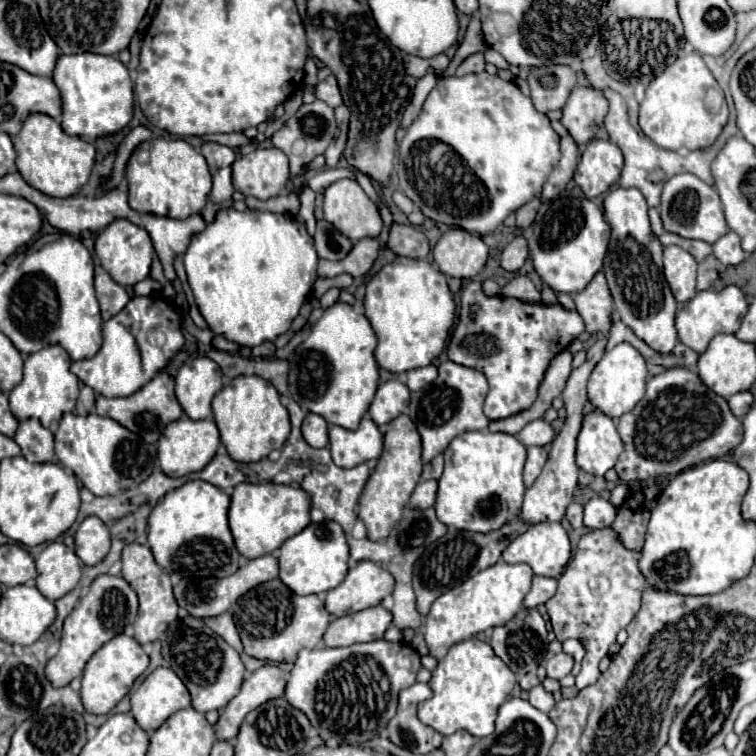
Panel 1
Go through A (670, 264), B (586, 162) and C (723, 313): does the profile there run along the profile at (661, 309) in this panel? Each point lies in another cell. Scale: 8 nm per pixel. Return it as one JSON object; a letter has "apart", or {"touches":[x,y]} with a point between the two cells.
{"A":{"touches":[666,280]},"B":{"touches":[610,189]},"C":{"touches":[674,324]}}

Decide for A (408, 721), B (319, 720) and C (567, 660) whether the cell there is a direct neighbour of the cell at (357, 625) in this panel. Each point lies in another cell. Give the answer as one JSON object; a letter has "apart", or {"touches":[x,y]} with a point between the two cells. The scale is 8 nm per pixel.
{"A":"apart","B":{"touches":[351,644]},"C":"apart"}

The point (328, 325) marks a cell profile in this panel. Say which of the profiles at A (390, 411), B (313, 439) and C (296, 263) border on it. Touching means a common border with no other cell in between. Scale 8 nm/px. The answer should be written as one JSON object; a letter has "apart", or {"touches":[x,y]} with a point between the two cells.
{"A":{"touches":[373,398]},"B":{"touches":[320,415]},"C":"apart"}

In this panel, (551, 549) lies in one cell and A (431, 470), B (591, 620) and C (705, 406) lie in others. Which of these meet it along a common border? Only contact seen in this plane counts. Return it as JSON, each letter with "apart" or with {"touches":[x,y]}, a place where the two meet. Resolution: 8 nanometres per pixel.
{"A":"apart","B":{"touches":[567,563]},"C":"apart"}

